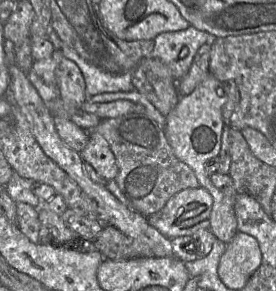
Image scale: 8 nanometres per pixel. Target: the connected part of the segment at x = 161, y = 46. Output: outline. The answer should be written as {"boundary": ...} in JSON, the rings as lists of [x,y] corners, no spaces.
{"boundary":[[[192,25],[180,31],[163,32],[154,39],[151,57],[165,63],[178,82],[188,73],[198,49],[205,43],[212,44],[214,41],[212,34]]]}

